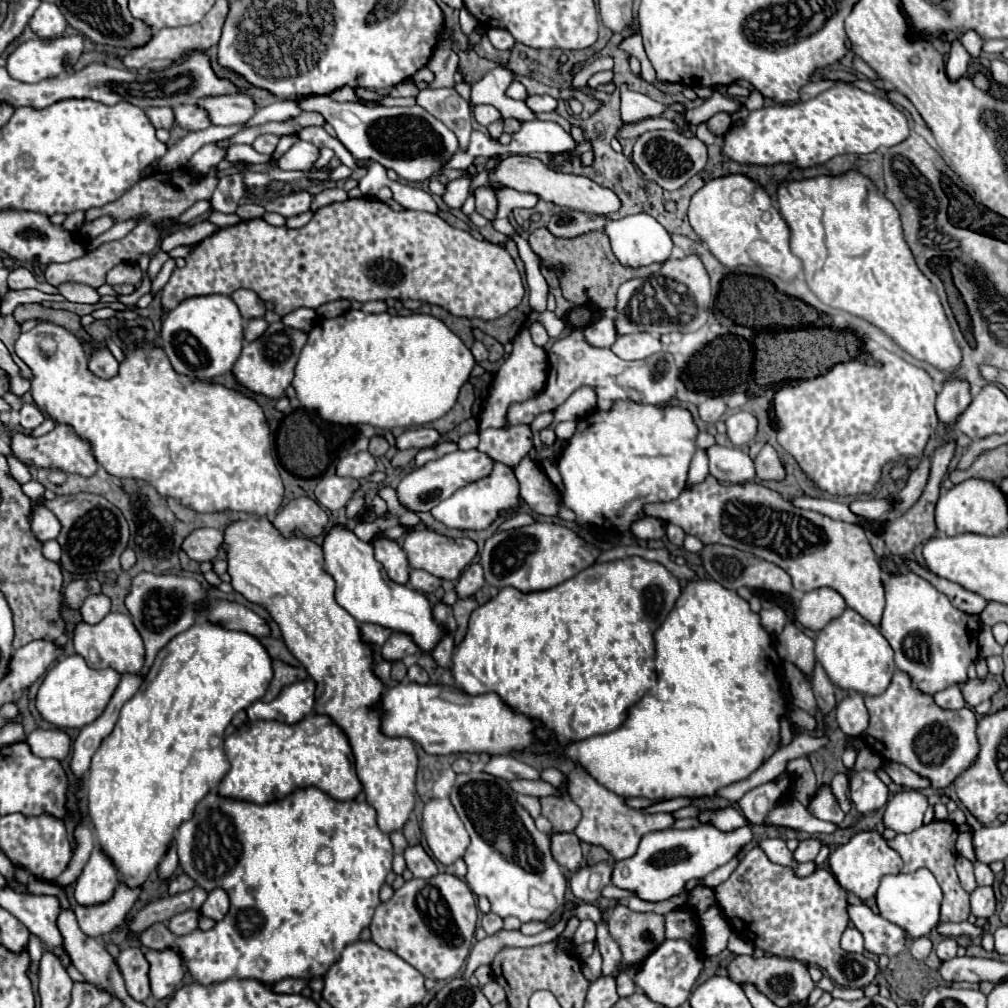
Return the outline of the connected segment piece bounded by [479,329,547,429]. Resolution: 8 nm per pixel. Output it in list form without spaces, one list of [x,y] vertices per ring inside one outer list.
[[[521,329],[519,335],[513,341],[513,353],[509,355],[507,361],[503,361],[503,365],[497,371],[497,377],[489,389],[489,397],[485,401],[485,407],[479,415],[479,429],[501,429],[505,427],[505,413],[507,407],[515,401],[527,401],[529,397],[535,397],[537,393],[541,393],[541,389],[545,387],[545,373],[547,373],[547,355],[541,347],[537,347],[531,341],[529,329]]]

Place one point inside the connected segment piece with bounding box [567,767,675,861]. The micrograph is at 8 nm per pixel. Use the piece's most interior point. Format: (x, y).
(607, 821)

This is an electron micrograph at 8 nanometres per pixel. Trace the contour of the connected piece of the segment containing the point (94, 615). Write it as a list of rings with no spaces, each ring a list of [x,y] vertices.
[[[89,595],[81,607],[81,615],[83,615],[83,621],[89,623],[89,625],[95,625],[99,623],[111,609],[111,601],[109,597],[105,595]]]

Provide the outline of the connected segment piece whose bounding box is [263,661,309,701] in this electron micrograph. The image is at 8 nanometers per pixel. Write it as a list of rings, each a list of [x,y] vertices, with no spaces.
[[[273,661],[273,679],[269,683],[269,689],[265,693],[265,701],[273,701],[273,697],[277,697],[277,693],[285,687],[285,685],[291,685],[295,681],[303,681],[307,679],[309,675],[305,673],[303,667],[291,667],[283,661]]]

